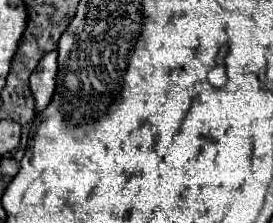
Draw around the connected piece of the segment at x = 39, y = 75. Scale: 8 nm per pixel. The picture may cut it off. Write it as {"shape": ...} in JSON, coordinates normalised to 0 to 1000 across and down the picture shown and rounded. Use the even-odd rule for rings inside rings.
{"shape":[[[209,224],[172,233],[136,305],[114,323],[114,413],[136,457],[136,493],[165,493],[165,475],[187,457],[194,404],[201,404],[201,341],[209,341]]]}

